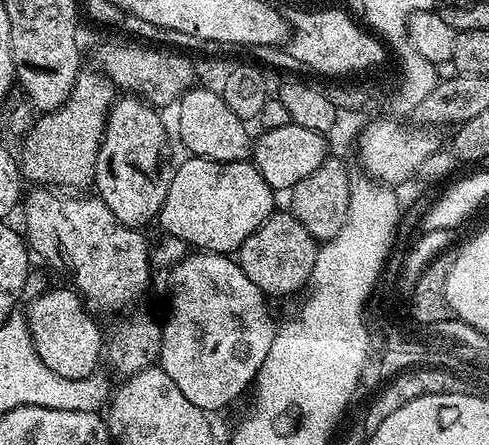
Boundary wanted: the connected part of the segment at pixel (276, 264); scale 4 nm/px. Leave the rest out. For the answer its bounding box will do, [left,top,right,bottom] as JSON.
[237,210,320,298]

